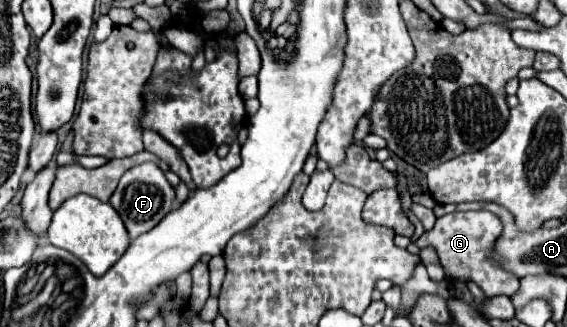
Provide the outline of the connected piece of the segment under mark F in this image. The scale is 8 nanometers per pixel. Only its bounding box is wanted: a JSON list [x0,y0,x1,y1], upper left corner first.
[109,163,175,239]

